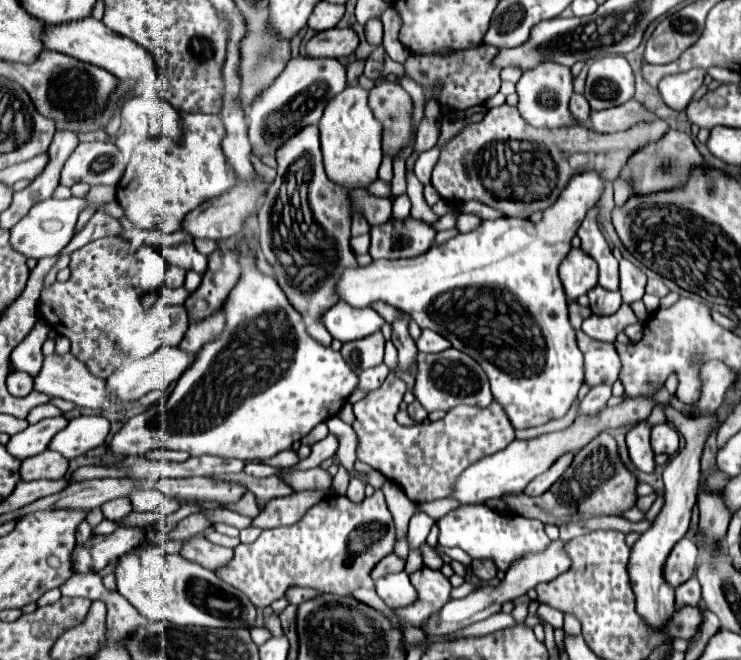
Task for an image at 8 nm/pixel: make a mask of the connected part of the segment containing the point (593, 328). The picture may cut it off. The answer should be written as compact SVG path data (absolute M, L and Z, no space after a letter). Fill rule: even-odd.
M622 303L622 307L614 315L590 315L582 323L582 331L598 341L614 341L624 327L636 323L636 315L630 305Z

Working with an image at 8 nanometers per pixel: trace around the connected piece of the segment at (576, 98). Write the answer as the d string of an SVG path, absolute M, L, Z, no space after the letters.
M574 93L572 99L570 99L570 111L572 111L572 117L578 125L586 125L588 123L588 117L590 117L590 105L588 101L584 99L584 95L578 95Z

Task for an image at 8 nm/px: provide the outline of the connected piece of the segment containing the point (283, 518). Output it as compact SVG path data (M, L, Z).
M300 491L288 497L280 497L280 499L272 499L266 509L262 509L262 513L254 519L254 527L260 529L270 529L270 527L278 527L278 525L292 525L294 521L302 519L302 515L316 505L320 499L324 497L324 491Z

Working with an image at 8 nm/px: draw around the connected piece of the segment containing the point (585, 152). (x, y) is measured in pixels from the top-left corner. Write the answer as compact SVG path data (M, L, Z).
M500 105L488 111L488 115L480 123L472 123L464 127L444 149L442 155L432 171L432 185L440 193L442 199L450 203L464 203L470 199L476 199L480 203L486 203L494 209L500 209L508 217L530 217L534 211L544 211L550 207L562 189L568 185L570 177L576 173L586 171L586 157L592 157L592 151L602 151L602 141L612 141L608 151L634 151L636 147L646 147L658 139L662 139L668 133L668 123L662 119L654 121L640 121L628 131L622 133L592 133L586 127L560 127L560 129L536 129L528 125L516 107L512 105Z

